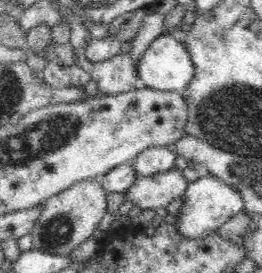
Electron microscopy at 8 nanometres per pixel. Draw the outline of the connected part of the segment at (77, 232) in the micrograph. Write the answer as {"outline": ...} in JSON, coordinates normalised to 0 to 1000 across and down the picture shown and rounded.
{"outline":[[[374,652],[279,674],[168,740],[156,791],[118,850],[126,908],[198,934],[263,934],[340,879],[405,777],[408,703]]]}

